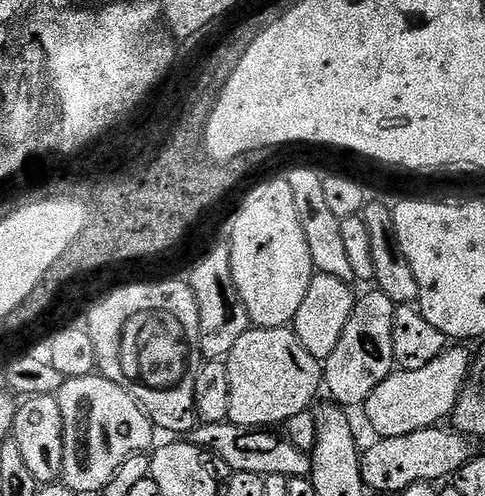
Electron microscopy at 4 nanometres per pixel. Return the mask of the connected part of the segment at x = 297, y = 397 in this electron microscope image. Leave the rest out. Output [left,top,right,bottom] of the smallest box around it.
[226,327,322,429]

